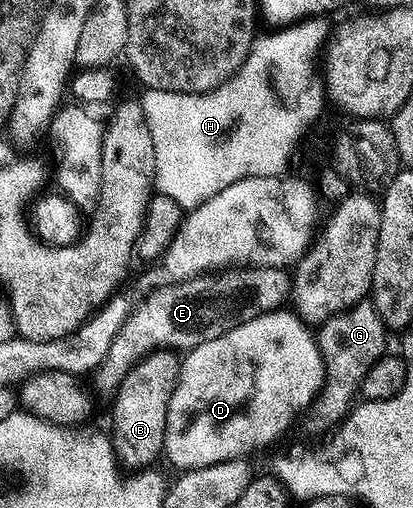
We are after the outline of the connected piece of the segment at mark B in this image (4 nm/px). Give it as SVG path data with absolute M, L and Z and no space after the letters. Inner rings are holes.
M158 349L132 367L117 386L113 399L113 452L125 469L145 469L164 452L167 405L177 383L179 355L173 349Z

